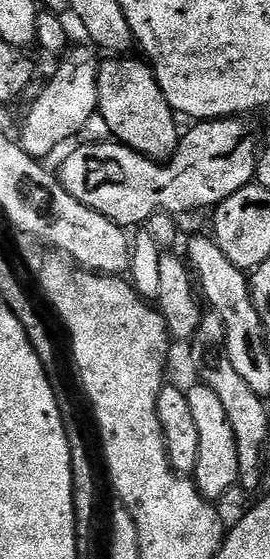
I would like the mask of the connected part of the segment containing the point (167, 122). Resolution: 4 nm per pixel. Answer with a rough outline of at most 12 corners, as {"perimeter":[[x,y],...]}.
{"perimeter":[[113,56],[95,74],[110,135],[172,158],[179,118],[153,67]]}

